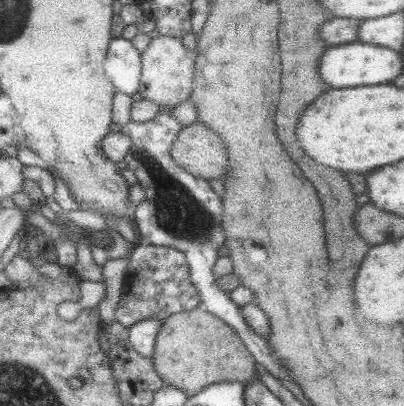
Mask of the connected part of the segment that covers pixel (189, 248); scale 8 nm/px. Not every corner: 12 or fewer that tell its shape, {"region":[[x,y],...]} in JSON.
{"region":[[169,113],[119,132],[145,192],[144,243],[185,254],[202,308],[234,330],[256,364],[291,380],[215,286],[220,198],[172,161]]}

